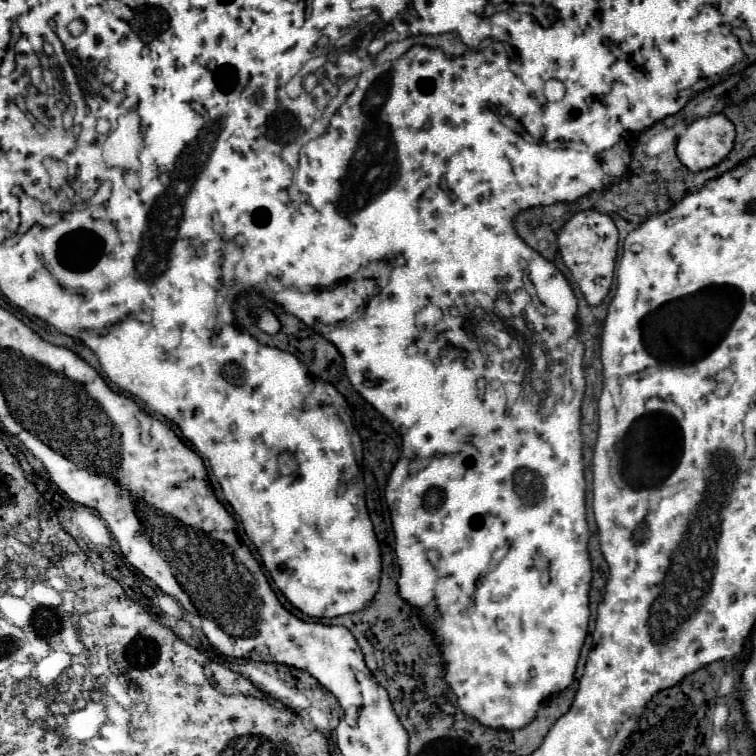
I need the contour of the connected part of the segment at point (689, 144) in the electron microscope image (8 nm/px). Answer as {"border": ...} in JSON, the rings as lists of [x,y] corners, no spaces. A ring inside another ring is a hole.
{"border":[[[724,114],[694,120],[678,138],[676,154],[692,172],[718,164],[734,146],[734,124]]]}

